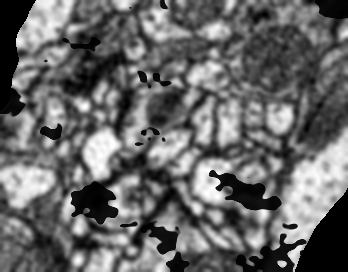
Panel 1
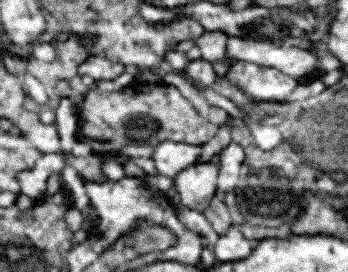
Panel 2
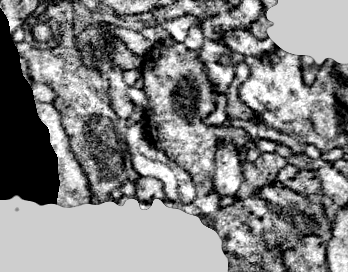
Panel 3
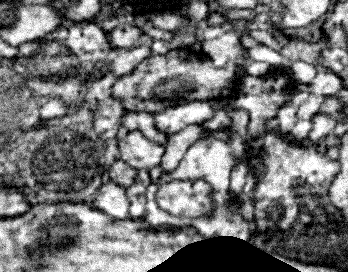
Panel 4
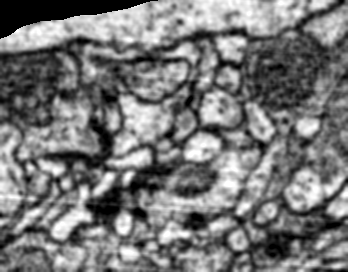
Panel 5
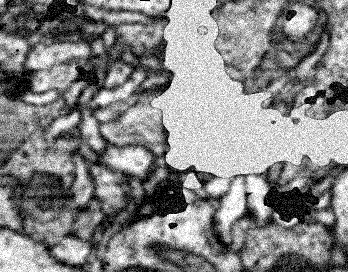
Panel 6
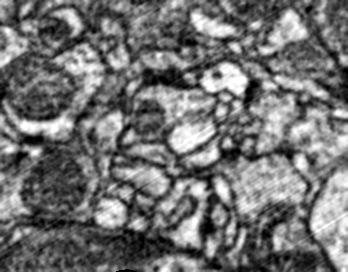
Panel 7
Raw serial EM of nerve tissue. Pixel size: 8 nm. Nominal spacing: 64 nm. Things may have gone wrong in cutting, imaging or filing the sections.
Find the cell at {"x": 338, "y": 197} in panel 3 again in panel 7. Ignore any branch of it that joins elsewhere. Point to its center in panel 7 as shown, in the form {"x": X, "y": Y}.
{"x": 110, "y": 213}

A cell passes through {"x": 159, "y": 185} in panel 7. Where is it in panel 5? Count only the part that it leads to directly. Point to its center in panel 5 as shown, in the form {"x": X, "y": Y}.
{"x": 219, "y": 108}

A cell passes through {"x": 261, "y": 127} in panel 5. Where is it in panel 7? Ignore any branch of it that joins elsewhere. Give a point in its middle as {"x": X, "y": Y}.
{"x": 106, "y": 131}

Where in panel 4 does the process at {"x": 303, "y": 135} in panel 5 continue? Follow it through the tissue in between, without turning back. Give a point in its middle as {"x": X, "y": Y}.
{"x": 55, "y": 108}

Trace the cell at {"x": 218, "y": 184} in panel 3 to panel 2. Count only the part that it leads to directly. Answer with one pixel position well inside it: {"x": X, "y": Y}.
{"x": 169, "y": 158}

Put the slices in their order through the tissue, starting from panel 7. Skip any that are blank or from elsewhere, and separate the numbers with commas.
7, 1, 4, 5, 2, 6, 3

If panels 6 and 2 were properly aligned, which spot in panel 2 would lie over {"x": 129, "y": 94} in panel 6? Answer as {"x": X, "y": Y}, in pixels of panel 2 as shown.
{"x": 187, "y": 91}

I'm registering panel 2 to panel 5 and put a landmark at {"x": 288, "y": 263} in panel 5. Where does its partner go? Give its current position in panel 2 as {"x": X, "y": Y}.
{"x": 209, "y": 17}

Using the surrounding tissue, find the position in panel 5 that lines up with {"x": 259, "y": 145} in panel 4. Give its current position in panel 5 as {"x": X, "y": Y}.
{"x": 105, "y": 152}

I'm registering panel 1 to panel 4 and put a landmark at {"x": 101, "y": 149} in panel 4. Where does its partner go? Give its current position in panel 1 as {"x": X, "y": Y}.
{"x": 246, "y": 82}

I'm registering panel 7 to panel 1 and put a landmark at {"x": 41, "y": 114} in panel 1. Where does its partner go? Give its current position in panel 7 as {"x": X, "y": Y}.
{"x": 220, "y": 10}

